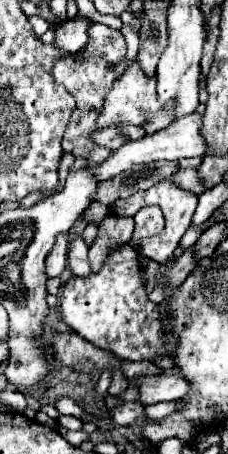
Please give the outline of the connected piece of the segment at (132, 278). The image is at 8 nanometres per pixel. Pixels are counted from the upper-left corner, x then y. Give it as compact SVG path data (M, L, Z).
M157 206L142 208L134 216L134 222L136 222L136 230L134 230L132 240L122 244L120 248L112 250L106 256L100 272L84 276L84 278L74 276L74 278L68 280L68 284L62 292L62 298L60 298L60 318L70 330L80 334L82 338L94 338L96 340L94 344L98 348L106 348L106 350L110 350L118 356L130 356L132 362L140 362L140 360L154 362L156 358L170 354L170 350L168 350L166 330L162 326L164 324L164 314L162 314L162 308L148 298L148 290L146 290L146 284L142 280L142 266L140 266L140 260L138 260L140 252L136 248L138 248L140 240L160 233L164 229L165 222L162 211Z

